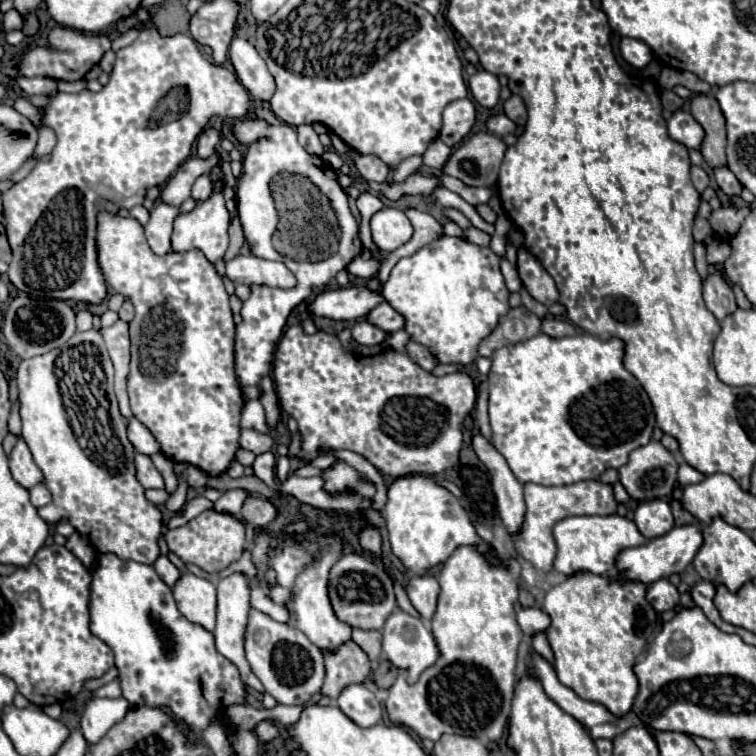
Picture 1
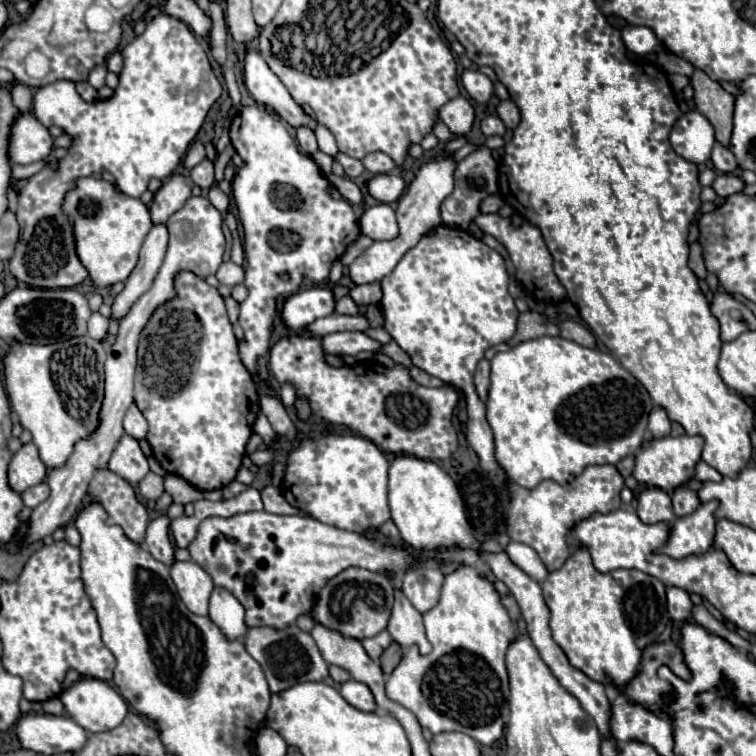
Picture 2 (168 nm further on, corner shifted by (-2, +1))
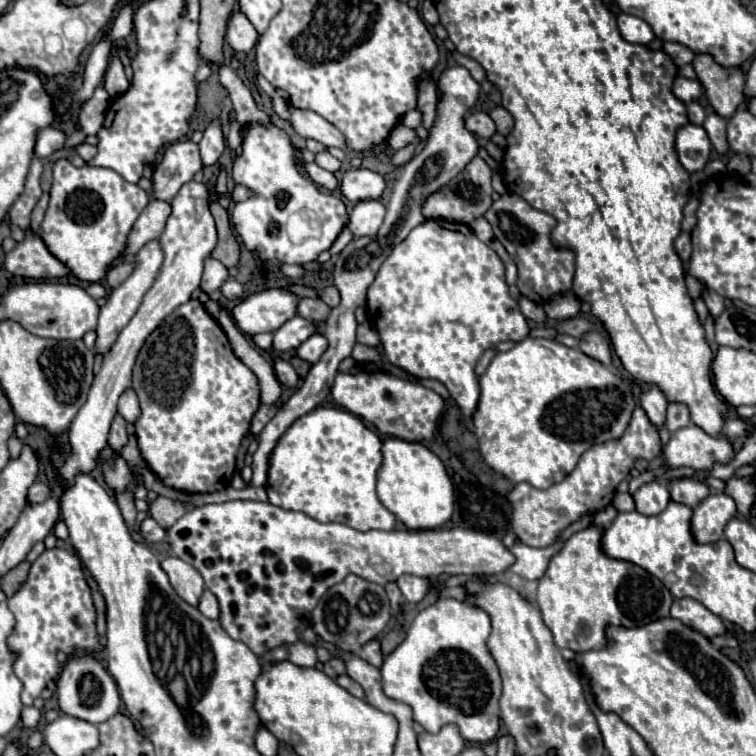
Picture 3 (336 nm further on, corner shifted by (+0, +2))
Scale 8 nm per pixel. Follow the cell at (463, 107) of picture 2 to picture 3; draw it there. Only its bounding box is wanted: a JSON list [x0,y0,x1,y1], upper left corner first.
[400,109,422,129]

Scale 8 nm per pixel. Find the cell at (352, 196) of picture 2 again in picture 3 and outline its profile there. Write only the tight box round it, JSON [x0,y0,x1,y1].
[304,161,338,189]

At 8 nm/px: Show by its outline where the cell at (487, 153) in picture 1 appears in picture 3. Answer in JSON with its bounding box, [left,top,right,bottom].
[422,157,492,223]

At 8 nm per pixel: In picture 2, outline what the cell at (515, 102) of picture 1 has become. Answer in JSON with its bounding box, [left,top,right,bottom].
[498,100,520,130]

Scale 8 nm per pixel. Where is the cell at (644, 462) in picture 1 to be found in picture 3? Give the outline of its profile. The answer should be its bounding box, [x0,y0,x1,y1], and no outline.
[664,423,734,471]

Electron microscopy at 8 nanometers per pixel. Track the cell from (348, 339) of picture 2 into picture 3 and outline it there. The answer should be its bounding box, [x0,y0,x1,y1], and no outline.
[296,335,328,363]

